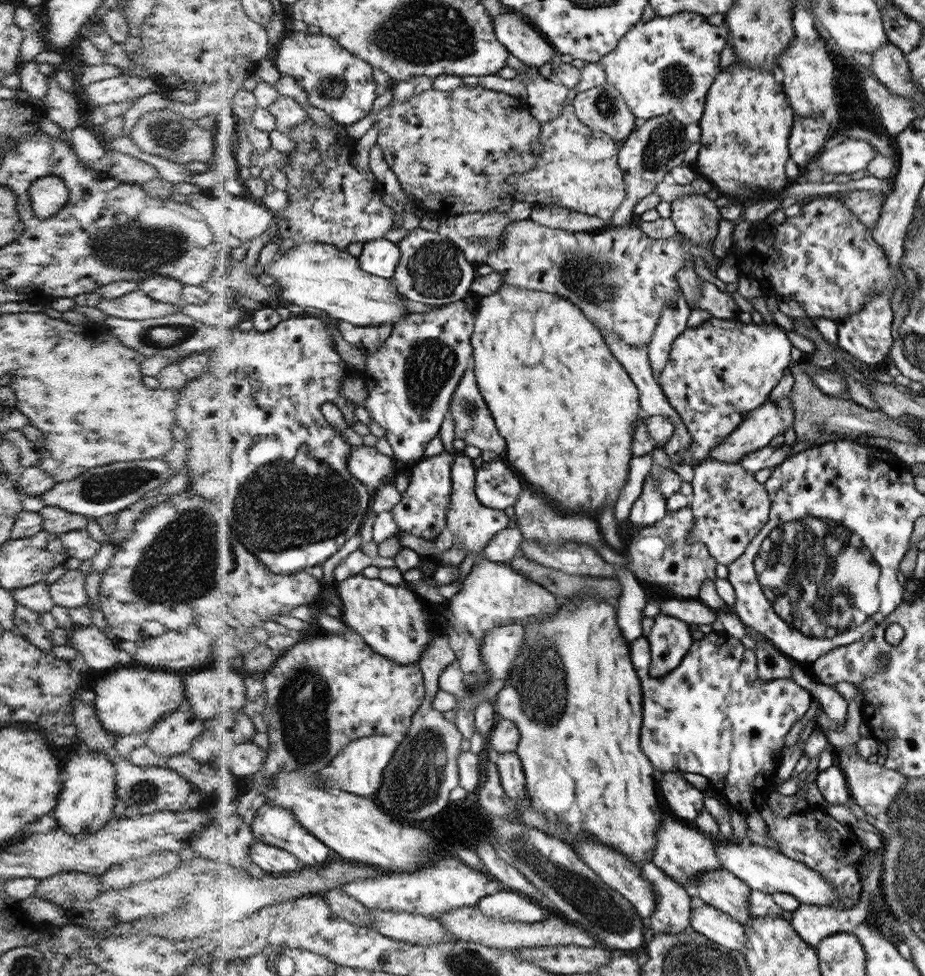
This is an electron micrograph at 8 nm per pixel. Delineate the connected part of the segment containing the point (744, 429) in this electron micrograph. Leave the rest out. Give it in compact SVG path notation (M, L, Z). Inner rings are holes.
M786 396L777 401L766 401L762 406L749 412L749 415L738 424L738 428L730 434L730 437L711 451L710 460L718 460L725 464L738 464L754 451L769 447L779 435L784 436L787 430L794 427L795 419L796 412L794 412L793 401L790 400L790 397Z

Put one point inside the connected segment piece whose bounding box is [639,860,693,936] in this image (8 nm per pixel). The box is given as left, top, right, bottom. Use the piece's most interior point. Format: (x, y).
(673, 914)

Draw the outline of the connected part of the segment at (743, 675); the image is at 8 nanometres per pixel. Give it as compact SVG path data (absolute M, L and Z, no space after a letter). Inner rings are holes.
M714 630L695 640L681 663L664 676L654 677L649 672L652 645L647 638L641 636L631 642L630 660L642 687L640 749L652 761L653 767L662 773L680 771L702 774L708 779L716 798L724 798L731 812L736 810L747 815L760 812L765 806L760 788L776 788L772 778L778 768L778 750L784 745L784 734L788 734L790 728L810 710L811 692L796 684L792 678L760 680L756 676L754 652L744 648L740 639Z

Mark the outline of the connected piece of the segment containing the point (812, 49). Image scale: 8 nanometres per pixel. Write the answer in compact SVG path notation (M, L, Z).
M818 37L812 44L806 38L794 38L790 43L789 50L782 54L779 60L779 74L781 75L782 85L785 89L789 104L794 107L794 112L800 116L818 115L820 110L826 110L828 104L832 102L834 96L834 58L826 41Z

